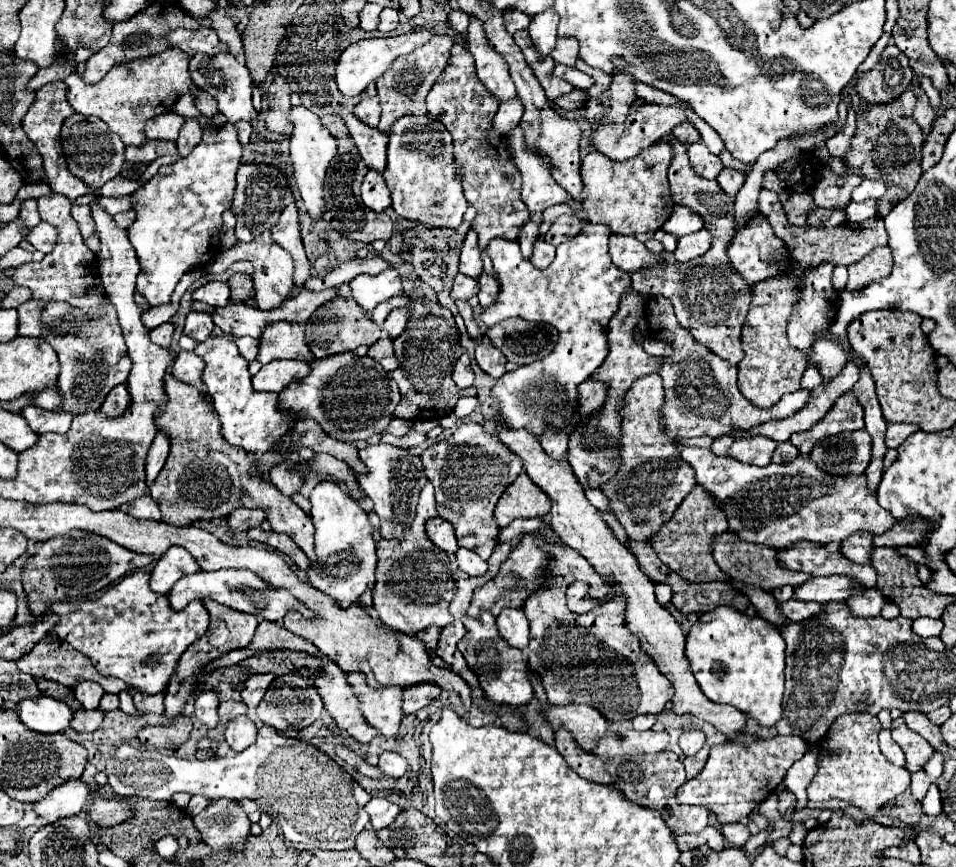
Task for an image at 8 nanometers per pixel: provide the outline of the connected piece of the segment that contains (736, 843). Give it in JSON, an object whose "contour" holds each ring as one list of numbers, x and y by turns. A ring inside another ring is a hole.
{"contour":[[743,823,723,825,723,827,721,827,721,833,727,837,727,841,729,841,733,847,741,847,741,845,745,845,745,843,751,839,751,833,749,833,749,829,747,829]]}

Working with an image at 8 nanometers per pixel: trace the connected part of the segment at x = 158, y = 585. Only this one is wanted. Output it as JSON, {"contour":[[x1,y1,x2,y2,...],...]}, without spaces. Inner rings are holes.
{"contour":[[173,545,155,565,155,569,151,571,151,579,149,579,149,587,151,591,159,593,159,595,167,595,171,591,171,587,189,573,199,571,193,555,187,553,187,549]]}

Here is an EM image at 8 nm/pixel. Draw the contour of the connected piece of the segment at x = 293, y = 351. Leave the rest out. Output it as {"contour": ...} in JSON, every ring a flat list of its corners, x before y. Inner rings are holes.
{"contour":[[277,321,269,323,263,331,263,341,259,339,259,355,257,361,263,365,273,359,299,359,311,363,315,357,311,355,305,343,305,325]]}

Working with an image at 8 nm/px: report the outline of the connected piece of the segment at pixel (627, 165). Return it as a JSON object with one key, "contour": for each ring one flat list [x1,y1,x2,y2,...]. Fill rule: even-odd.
{"contour":[[665,141,651,145,649,149,641,151,637,157,627,159,623,163,611,161,605,155,599,155,597,151,585,155,581,161,581,179,583,179,583,193,581,195,583,195,582,206,586,212,587,221,607,225,612,234,631,235,631,237,639,239,641,243,651,239,655,231,662,228,664,222,671,216,674,208,669,183,667,183,669,163,671,163,671,147,667,147],[605,187,615,187,615,191,611,191,611,199,607,199]]}

